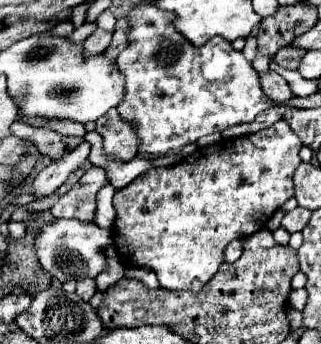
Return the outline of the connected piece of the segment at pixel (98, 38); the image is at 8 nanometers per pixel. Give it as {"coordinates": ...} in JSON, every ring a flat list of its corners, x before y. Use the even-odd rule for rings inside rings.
{"coordinates":[[97,28,87,40,85,40,85,54,87,56,95,56,101,54,109,44,111,44,111,32,105,32,101,28]]}

